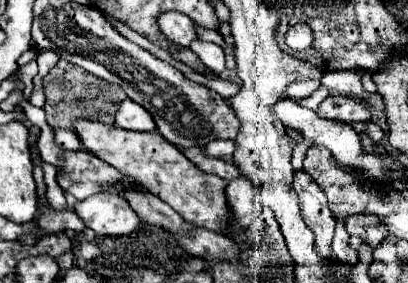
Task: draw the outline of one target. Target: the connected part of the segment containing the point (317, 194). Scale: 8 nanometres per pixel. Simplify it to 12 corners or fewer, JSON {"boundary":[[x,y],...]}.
{"boundary":[[304,170],[292,186],[302,218],[316,234],[318,254],[330,258],[336,220],[326,196]]}

